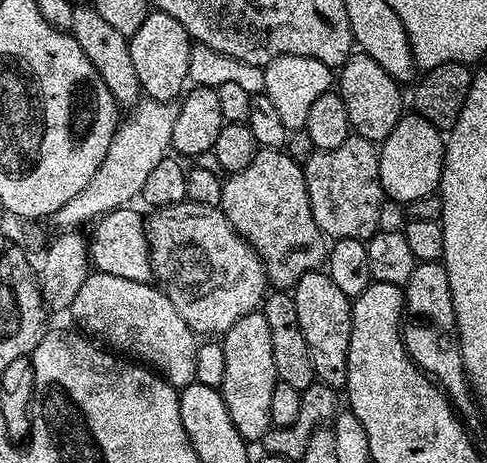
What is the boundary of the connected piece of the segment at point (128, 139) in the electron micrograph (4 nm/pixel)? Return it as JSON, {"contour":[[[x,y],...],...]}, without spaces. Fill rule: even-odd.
{"contour":[[[144,98],[129,111],[133,112],[125,120],[123,117],[117,123],[110,150],[106,150],[106,158],[102,158],[102,166],[94,170],[90,182],[86,182],[86,186],[82,186],[82,190],[78,190],[78,194],[66,202],[66,206],[56,211],[54,223],[57,229],[76,230],[81,227],[79,224],[91,225],[107,212],[131,205],[132,199],[140,196],[142,186],[146,186],[146,178],[154,171],[154,166],[169,155],[176,109],[175,103]]]}

